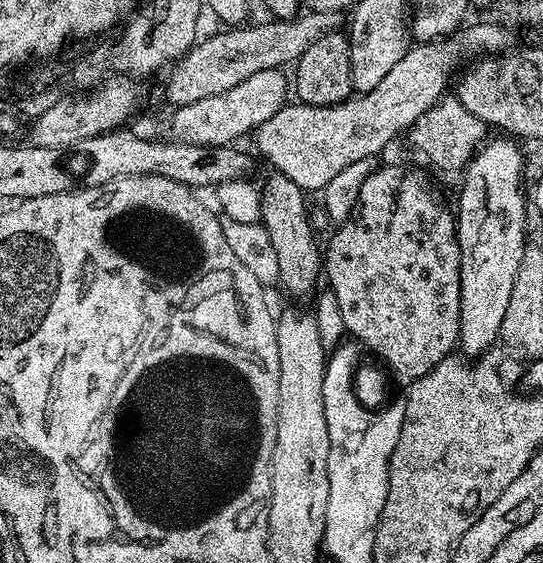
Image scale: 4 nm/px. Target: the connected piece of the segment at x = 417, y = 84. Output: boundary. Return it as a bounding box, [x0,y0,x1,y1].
[254,23,511,191]

